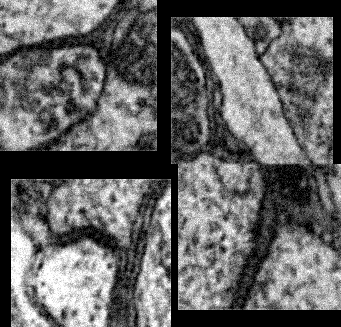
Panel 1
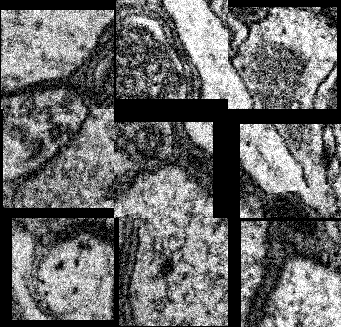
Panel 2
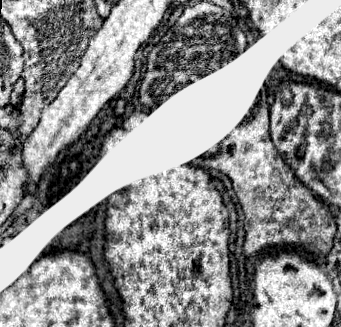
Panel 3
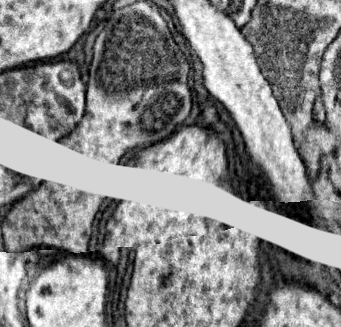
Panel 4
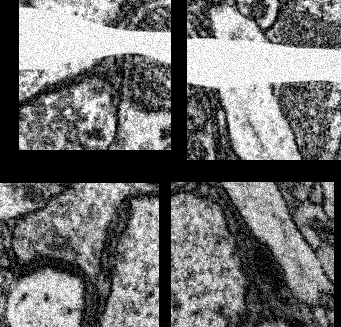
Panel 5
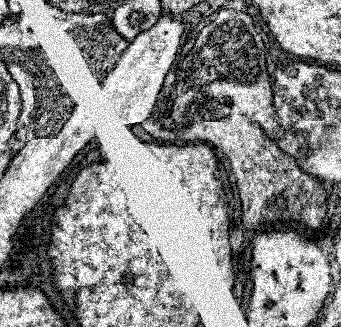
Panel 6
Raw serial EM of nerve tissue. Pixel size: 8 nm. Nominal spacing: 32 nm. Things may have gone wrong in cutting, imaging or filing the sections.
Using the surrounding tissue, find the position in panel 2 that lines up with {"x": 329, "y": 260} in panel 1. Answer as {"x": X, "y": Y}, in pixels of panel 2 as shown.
{"x": 336, "y": 285}

